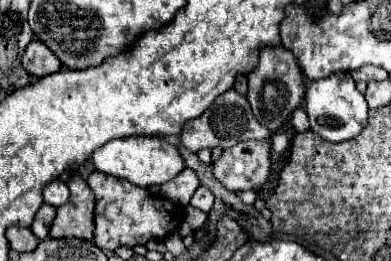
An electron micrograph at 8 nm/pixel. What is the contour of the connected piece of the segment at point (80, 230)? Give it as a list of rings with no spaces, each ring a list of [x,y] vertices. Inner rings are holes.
[[[73,173],[67,181],[71,197],[65,205],[57,207],[55,221],[51,225],[51,237],[79,237],[79,239],[93,239],[93,205],[95,197],[89,189],[87,181]]]

